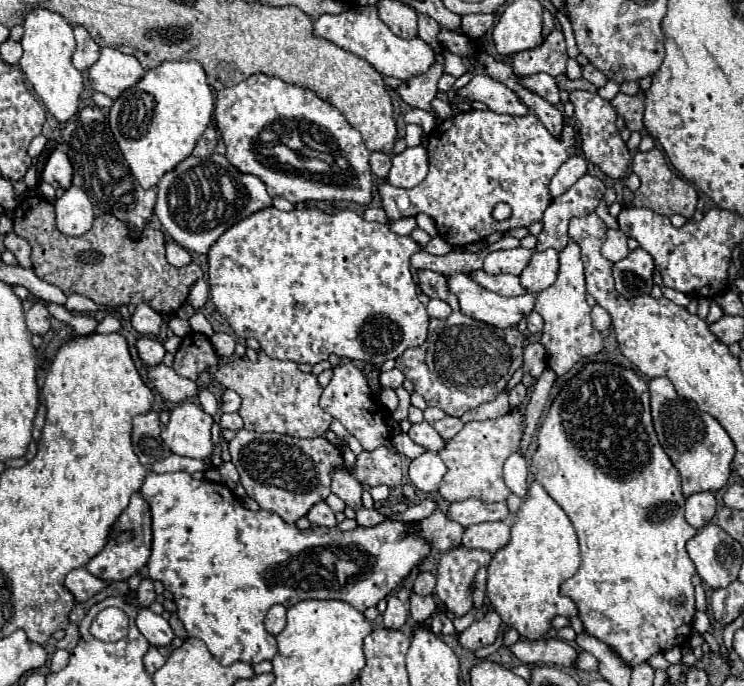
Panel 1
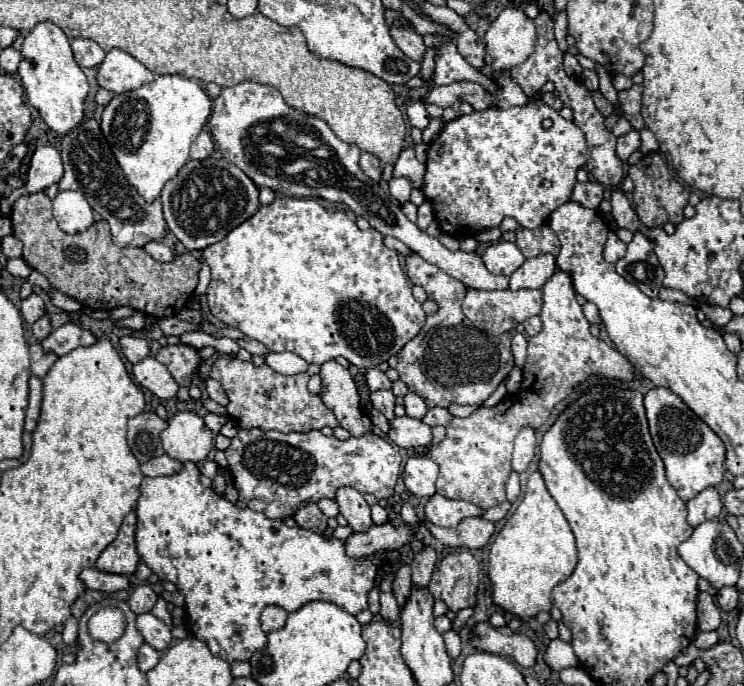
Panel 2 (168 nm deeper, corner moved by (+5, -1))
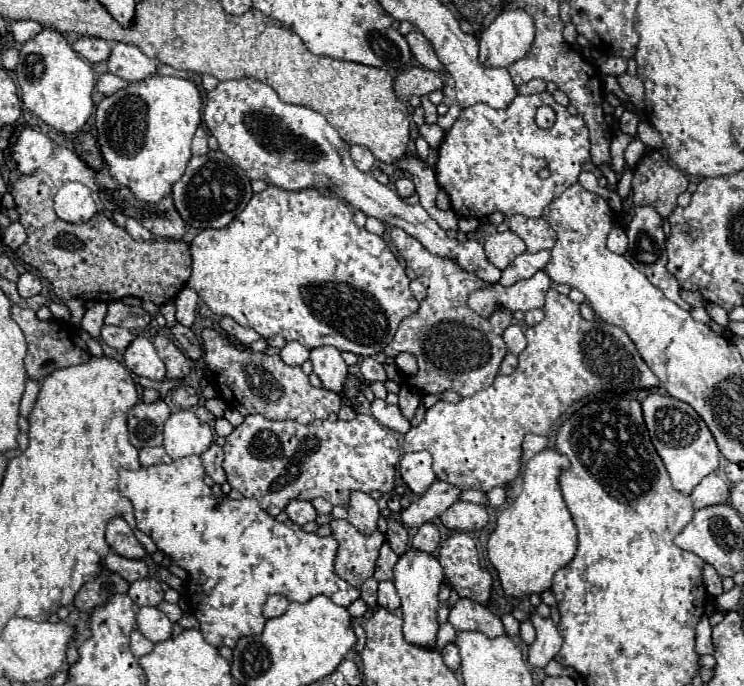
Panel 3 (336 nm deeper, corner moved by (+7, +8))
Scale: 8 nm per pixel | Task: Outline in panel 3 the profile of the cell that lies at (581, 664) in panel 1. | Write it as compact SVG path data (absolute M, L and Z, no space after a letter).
M536 613L530 617L530 621L536 627L536 641L530 645L528 661L534 667L546 667L548 661L552 661L560 651L564 639L550 619L544 619Z

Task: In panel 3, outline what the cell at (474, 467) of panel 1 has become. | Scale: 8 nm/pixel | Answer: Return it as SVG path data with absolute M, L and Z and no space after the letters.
M554 287L546 293L546 305L544 305L544 321L528 327L526 331L528 347L518 355L518 369L512 375L498 375L496 381L484 389L478 391L472 397L462 399L460 403L446 403L440 401L434 407L426 411L426 417L420 425L412 427L408 433L402 435L396 433L398 447L400 447L400 459L404 453L416 453L416 451L428 451L434 457L434 473L440 481L446 481L450 485L456 485L458 489L478 489L482 493L488 493L490 489L498 485L510 483L520 469L520 443L526 433L546 435L552 427L552 423L578 399L582 399L588 393L594 391L614 391L624 393L632 389L648 389L656 387L658 379L648 369L648 365L638 359L636 345L630 341L624 329L610 325L610 329L596 329L592 321L582 319L580 307L568 297L558 293Z

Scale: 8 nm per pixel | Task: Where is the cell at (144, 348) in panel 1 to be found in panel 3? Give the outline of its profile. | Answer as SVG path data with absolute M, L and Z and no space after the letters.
M104 325L100 335L102 335L104 343L108 343L110 347L114 347L114 349L118 349L118 351L126 351L128 345L134 341L134 335L132 335L128 329L124 329L124 327L114 327L114 325Z

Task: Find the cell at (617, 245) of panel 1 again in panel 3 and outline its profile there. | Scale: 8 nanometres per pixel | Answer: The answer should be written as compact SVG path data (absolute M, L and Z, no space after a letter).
M614 225L614 229L610 231L610 235L608 235L608 239L606 239L606 247L608 247L612 253L616 253L616 255L622 255L622 253L626 251L626 247L628 247L628 237L626 237L626 233L624 233L624 229L622 229L620 225Z

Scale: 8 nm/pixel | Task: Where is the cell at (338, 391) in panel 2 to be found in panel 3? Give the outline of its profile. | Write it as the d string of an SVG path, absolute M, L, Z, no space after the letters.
M336 347L312 349L310 351L310 361L312 361L314 373L320 377L324 389L342 395L346 375L348 375L348 365L340 357L340 351Z

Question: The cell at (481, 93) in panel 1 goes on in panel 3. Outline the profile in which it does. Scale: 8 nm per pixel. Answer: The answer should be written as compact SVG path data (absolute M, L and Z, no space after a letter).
M408 67L404 69L394 83L394 93L400 99L408 99L410 95L428 95L432 91L442 91L444 89L444 81L438 73L424 69L424 67Z

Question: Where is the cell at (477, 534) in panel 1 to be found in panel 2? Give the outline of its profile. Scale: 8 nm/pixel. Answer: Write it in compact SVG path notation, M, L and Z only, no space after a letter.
M464 518L458 526L454 528L440 528L430 522L424 522L428 530L438 538L444 546L450 548L484 548L494 534L494 524L484 520L484 518Z

